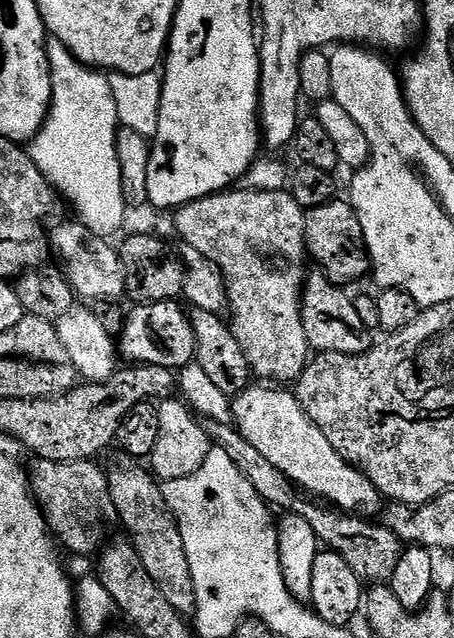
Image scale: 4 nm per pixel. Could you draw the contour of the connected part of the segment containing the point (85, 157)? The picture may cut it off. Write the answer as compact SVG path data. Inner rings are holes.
M53 37L46 40L46 61L50 71L50 103L46 118L29 144L30 156L55 192L78 210L80 222L92 233L110 237L119 230L128 204L117 159L115 134L120 124L110 80L101 70L82 63Z

